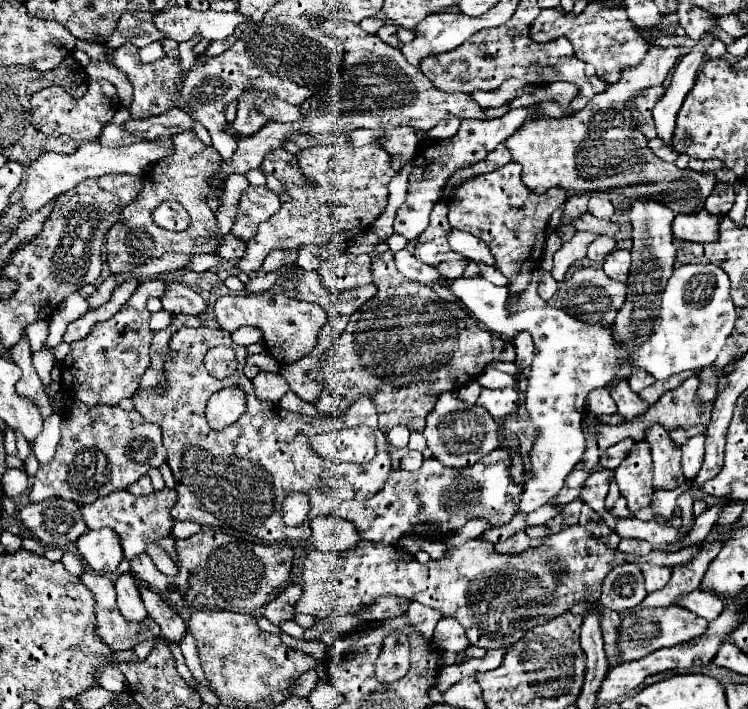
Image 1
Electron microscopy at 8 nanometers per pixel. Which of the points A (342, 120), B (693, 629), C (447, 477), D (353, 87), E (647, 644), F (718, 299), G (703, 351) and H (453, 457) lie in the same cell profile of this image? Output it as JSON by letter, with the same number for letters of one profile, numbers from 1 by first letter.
{"A":1,"B":2,"C":3,"D":1,"E":2,"F":4,"G":4,"H":5}

